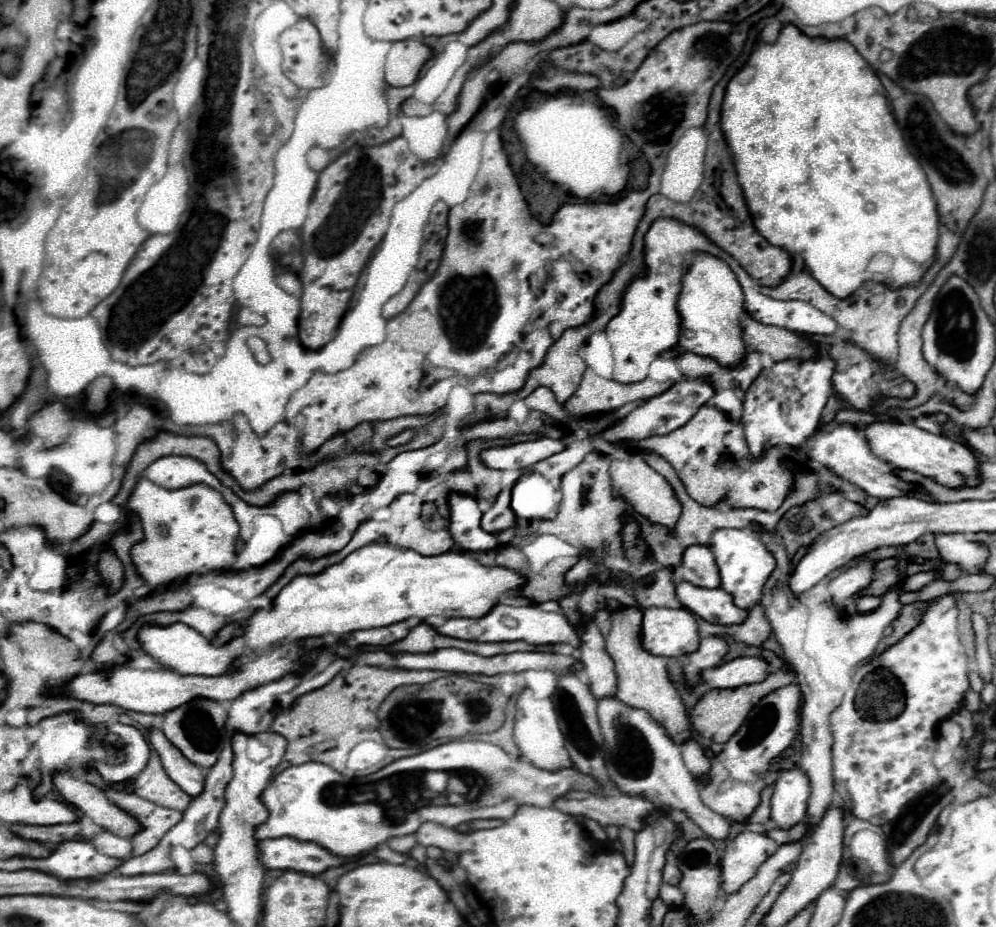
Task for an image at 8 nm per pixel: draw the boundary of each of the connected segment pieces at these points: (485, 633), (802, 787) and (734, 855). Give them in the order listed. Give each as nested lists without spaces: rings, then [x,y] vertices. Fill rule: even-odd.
[[[494,605],[490,613],[478,619],[468,617],[456,617],[446,619],[444,625],[436,627],[438,633],[458,639],[470,639],[470,641],[526,641],[532,645],[552,645],[552,643],[570,643],[572,647],[580,645],[578,633],[574,625],[562,615],[562,613],[548,613],[542,611],[538,605],[524,605],[524,607],[512,607],[512,605]]]
[[[798,765],[778,771],[772,795],[772,821],[776,827],[790,829],[806,817],[810,779]]]
[[[742,831],[726,847],[720,861],[722,865],[722,889],[726,893],[736,893],[746,881],[754,877],[758,867],[776,853],[778,843],[762,833]]]

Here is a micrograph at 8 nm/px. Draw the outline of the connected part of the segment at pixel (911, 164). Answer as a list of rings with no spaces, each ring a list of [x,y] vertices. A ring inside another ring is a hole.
[[[788,23],[780,29],[780,35],[774,43],[758,41],[748,57],[748,63],[754,65],[756,73],[748,83],[738,83],[736,77],[730,79],[724,101],[722,101],[722,117],[720,127],[724,133],[724,139],[732,151],[738,181],[744,191],[746,205],[752,213],[754,227],[762,237],[766,237],[772,245],[784,247],[790,253],[798,253],[804,257],[806,269],[812,273],[812,277],[834,297],[848,297],[852,295],[864,281],[878,281],[886,283],[892,289],[900,289],[904,285],[914,285],[922,279],[926,269],[932,265],[938,245],[938,211],[934,205],[934,195],[930,193],[930,185],[926,181],[926,175],[922,173],[922,167],[918,165],[916,157],[906,149],[902,131],[898,129],[898,123],[894,121],[892,109],[888,105],[886,91],[874,73],[874,69],[864,61],[864,57],[850,45],[846,39],[826,39],[826,37],[808,37],[804,35],[796,25]],[[876,257],[884,257],[892,261],[892,265],[874,265]]]

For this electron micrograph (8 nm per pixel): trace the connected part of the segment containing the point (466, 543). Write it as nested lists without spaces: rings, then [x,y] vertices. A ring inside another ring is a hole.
[[[450,493],[448,503],[450,507],[448,529],[452,533],[454,542],[464,551],[486,553],[500,545],[498,533],[486,533],[480,527],[482,519],[480,499],[462,493]]]

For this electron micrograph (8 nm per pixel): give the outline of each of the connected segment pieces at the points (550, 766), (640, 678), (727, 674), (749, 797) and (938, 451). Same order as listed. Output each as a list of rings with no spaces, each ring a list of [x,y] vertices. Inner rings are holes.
[[[524,689],[516,703],[516,725],[514,725],[514,741],[520,749],[520,755],[534,763],[540,769],[558,771],[564,767],[572,767],[570,755],[564,747],[562,731],[558,729],[558,717],[554,713],[554,705],[550,699],[536,699],[528,689]]]
[[[620,607],[610,615],[612,627],[606,635],[606,651],[614,661],[616,671],[616,697],[626,705],[640,707],[648,711],[660,725],[664,725],[676,743],[692,737],[688,727],[688,713],[676,687],[668,679],[666,661],[660,655],[652,655],[642,647],[642,609],[640,607]]]
[[[740,657],[718,665],[714,669],[704,669],[700,673],[702,683],[712,689],[734,689],[748,683],[758,683],[766,679],[768,663],[760,657]]]
[[[796,683],[780,687],[766,695],[748,715],[744,725],[724,743],[724,751],[712,759],[710,781],[700,789],[704,805],[730,821],[746,821],[760,803],[760,791],[766,787],[770,761],[778,757],[796,737],[800,721],[802,693]]]
[[[874,421],[862,427],[870,451],[886,463],[892,463],[898,469],[910,469],[922,473],[926,477],[934,477],[938,483],[946,487],[962,487],[976,485],[978,481],[978,461],[968,445],[944,437],[928,433],[914,423],[896,423],[896,421]]]

